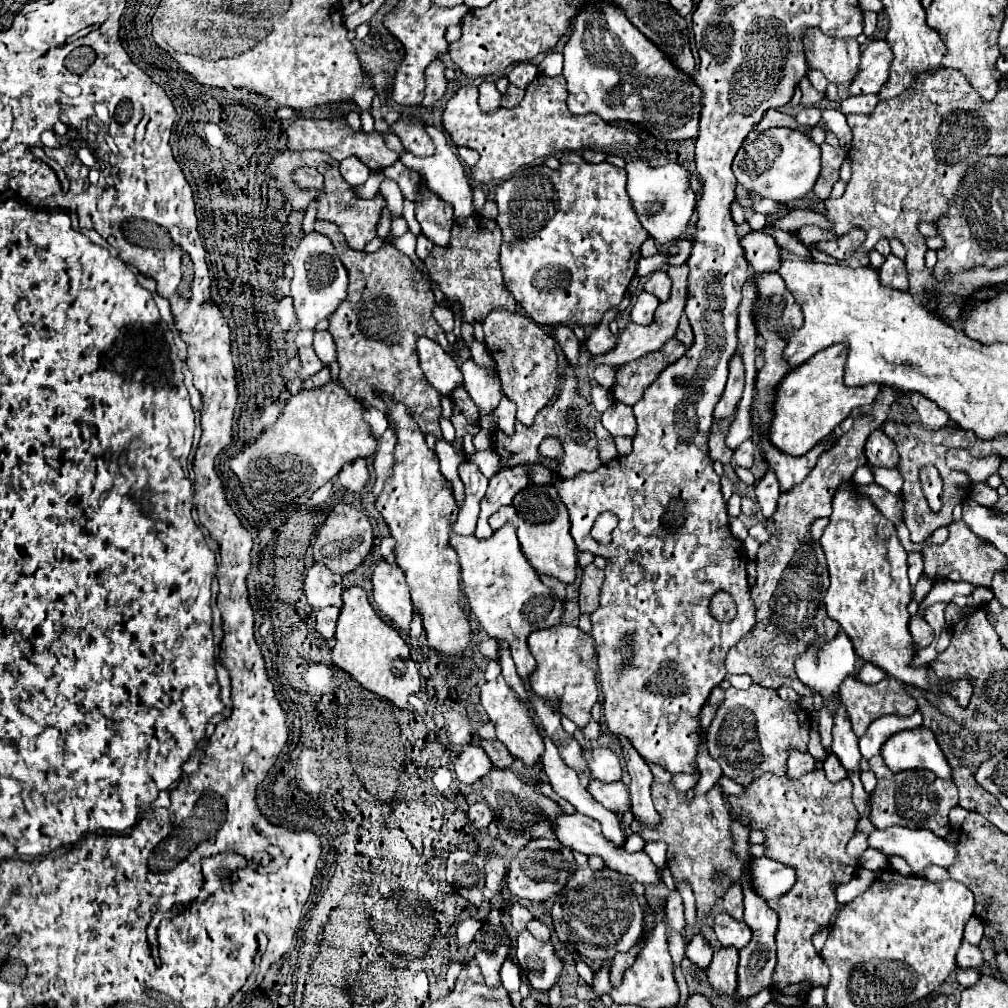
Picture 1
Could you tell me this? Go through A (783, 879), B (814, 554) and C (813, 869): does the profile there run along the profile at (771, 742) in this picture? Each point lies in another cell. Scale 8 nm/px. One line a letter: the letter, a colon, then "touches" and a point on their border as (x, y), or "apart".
A: apart
B: touches (764, 685)
C: touches (763, 773)

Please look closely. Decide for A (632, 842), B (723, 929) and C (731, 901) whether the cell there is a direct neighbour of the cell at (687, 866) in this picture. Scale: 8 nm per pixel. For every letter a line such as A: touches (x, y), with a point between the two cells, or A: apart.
A: touches (642, 835)
B: touches (716, 936)
C: touches (729, 887)

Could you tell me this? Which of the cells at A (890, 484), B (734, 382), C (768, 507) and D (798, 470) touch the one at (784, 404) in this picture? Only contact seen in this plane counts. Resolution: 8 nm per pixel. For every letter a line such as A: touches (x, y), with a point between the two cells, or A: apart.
A: apart
B: apart
C: apart
D: touches (794, 454)

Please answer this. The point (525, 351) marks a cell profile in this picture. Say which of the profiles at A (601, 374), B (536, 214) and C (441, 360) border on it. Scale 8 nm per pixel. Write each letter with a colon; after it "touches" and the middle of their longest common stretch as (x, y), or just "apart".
A: apart
B: touches (535, 322)
C: apart

